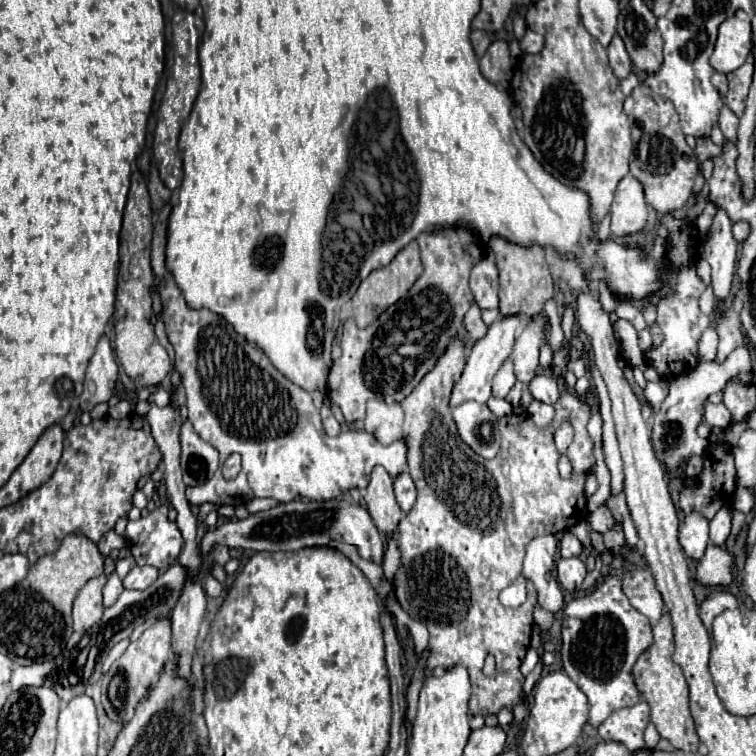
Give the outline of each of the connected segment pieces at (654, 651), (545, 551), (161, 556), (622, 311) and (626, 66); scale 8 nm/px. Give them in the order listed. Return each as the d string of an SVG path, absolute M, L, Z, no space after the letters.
M662 615L660 621L652 627L652 631L654 631L652 647L646 649L634 665L634 679L636 679L638 691L644 695L644 699L650 705L650 721L656 725L660 737L668 739L676 749L684 751L686 755L696 755L700 741L698 741L690 707L688 707L688 683L682 675L680 665L672 661L674 641L672 641L670 615Z
M542 535L528 543L524 557L522 575L530 579L538 591L538 605L550 613L558 613L564 595L554 577L554 555L558 551L558 543L554 535Z
M166 505L156 507L148 517L140 521L144 527L138 541L140 555L148 565L156 567L158 571L166 571L178 559L184 543L178 525L168 519Z
M626 299L618 301L616 315L618 315L620 319L630 321L636 331L642 331L642 329L646 327L646 321L644 321L644 317L642 317L642 311L640 311L638 307L634 307L634 303L630 303L630 301L626 301Z
M618 35L612 37L610 45L606 47L606 53L608 53L610 67L616 73L616 77L624 79L632 71L632 61L630 61L630 57L628 57L628 53L624 49L624 43L622 43L622 39Z

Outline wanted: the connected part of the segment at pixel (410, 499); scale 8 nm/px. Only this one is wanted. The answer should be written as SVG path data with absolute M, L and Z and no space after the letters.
M406 471L394 479L394 493L396 493L396 501L398 501L400 509L404 513L408 513L416 501L416 487L414 487L412 477Z

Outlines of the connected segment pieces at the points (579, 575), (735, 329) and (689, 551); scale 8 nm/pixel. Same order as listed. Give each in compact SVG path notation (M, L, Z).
M570 557L570 559L560 559L558 561L558 567L556 567L556 573L558 573L558 581L560 585L566 589L566 591L574 591L576 587L582 585L584 577L586 577L586 565L580 557Z
M734 299L732 307L718 319L716 331L720 337L720 345L718 345L718 357L716 361L724 361L732 349L738 349L740 345L744 345L744 331L740 327L740 309L742 309L742 301Z
M692 511L686 515L686 519L680 525L680 545L684 553L698 561L704 555L704 549L708 547L708 519L702 513Z

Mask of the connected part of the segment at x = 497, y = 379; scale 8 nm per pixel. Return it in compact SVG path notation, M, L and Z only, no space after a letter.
M506 359L504 365L500 367L500 371L494 375L494 383L492 383L492 395L494 397L506 397L508 391L514 387L516 377L514 377L514 369L512 369L512 361Z

